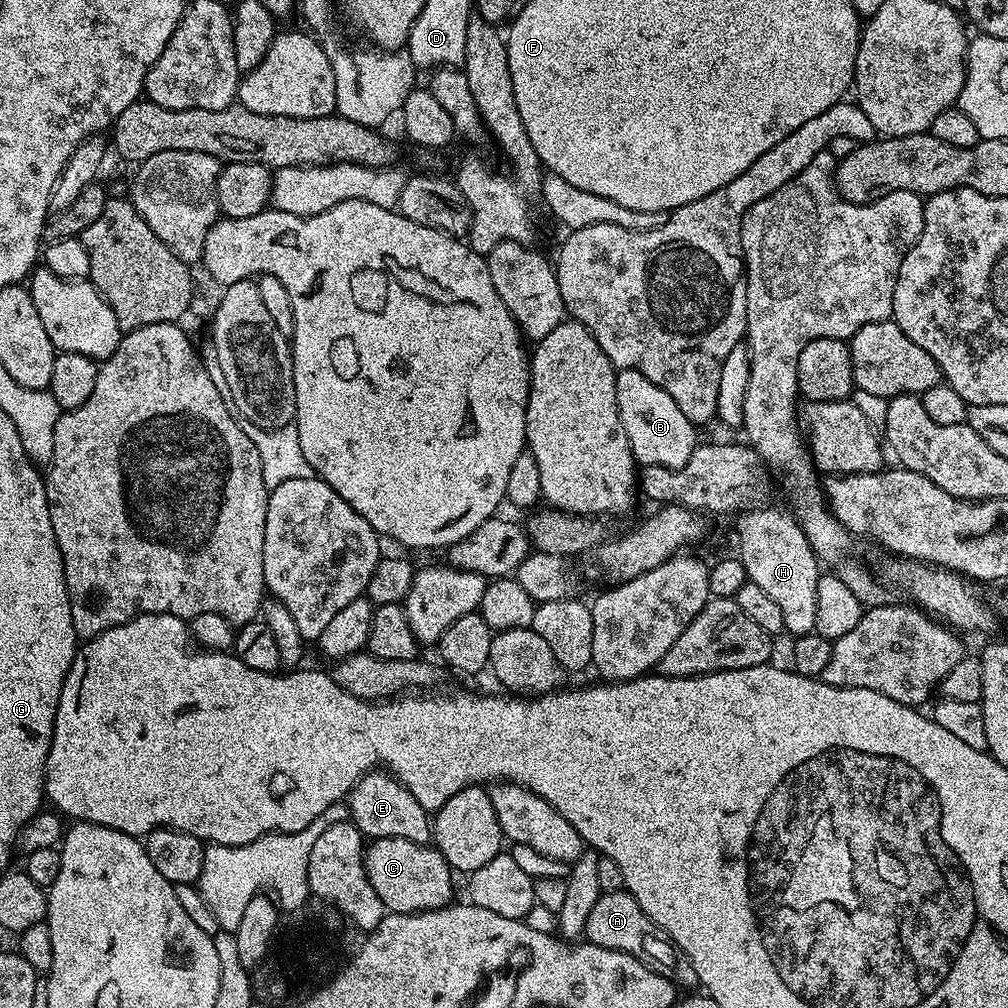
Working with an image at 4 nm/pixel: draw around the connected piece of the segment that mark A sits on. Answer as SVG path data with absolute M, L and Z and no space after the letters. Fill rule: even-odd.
M626 890L600 893L598 902L594 902L594 910L590 910L590 918L586 918L583 939L594 946L620 950L638 958L643 964L648 964L650 970L662 974L662 978L681 989L695 989L699 985L700 979L690 958L686 958L686 954L644 913L642 906L638 906L636 899Z

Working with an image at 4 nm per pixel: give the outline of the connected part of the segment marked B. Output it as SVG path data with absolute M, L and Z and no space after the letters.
M621 368L616 374L616 397L622 426L637 465L681 468L688 461L698 443L697 425L692 424L682 410L678 410L678 402L674 402L662 386L654 386L654 382L638 374L638 370Z

